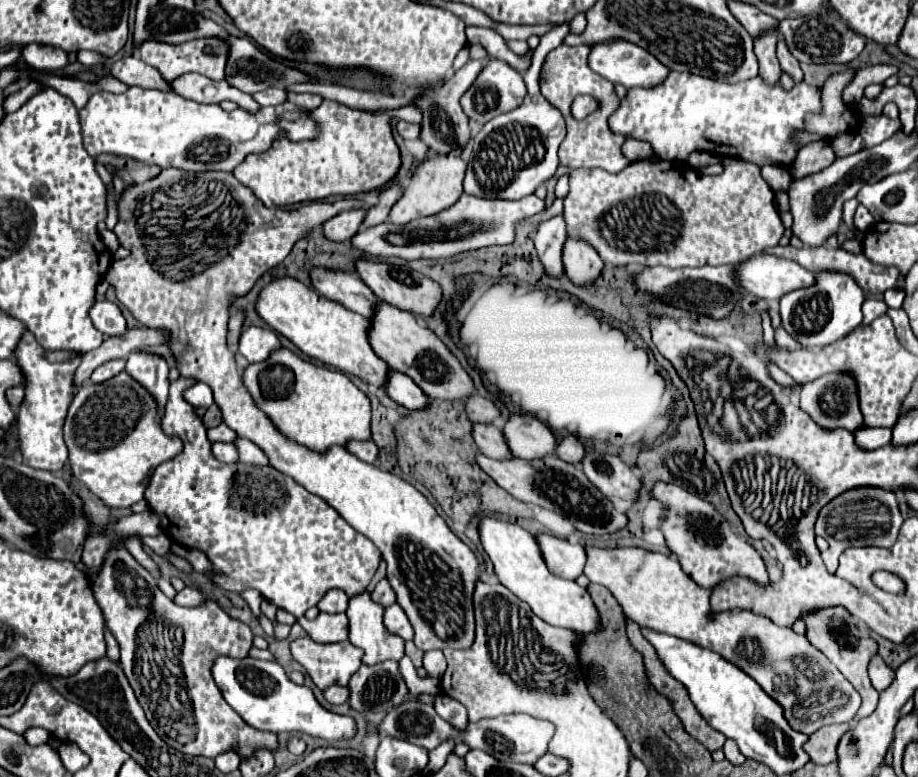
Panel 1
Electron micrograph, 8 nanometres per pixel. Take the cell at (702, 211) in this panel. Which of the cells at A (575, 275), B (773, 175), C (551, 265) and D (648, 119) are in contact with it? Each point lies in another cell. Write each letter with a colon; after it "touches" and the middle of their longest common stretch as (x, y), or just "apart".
A: touches (591, 247)
B: touches (766, 181)
C: touches (564, 226)
D: touches (744, 160)

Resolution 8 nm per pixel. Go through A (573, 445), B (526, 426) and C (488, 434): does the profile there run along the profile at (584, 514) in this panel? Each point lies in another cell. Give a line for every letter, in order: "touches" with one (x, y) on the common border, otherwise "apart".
A: touches (566, 461)
B: touches (534, 459)
C: touches (493, 458)

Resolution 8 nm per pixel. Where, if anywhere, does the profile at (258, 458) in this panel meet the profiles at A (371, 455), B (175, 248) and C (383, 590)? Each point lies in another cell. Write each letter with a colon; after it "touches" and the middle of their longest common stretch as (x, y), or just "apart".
A: apart
B: touches (257, 445)
C: apart

